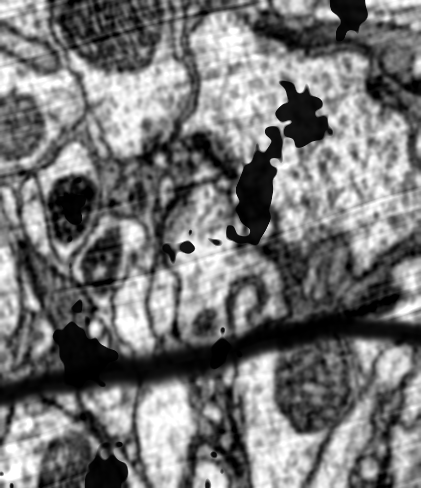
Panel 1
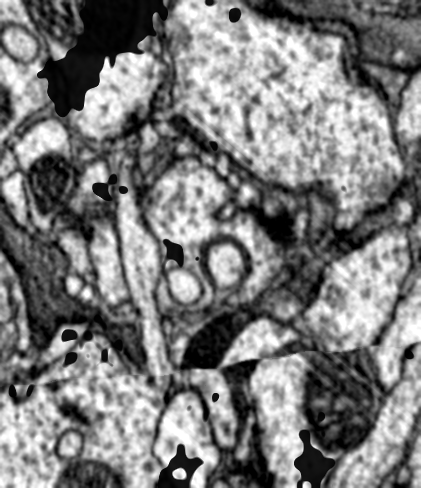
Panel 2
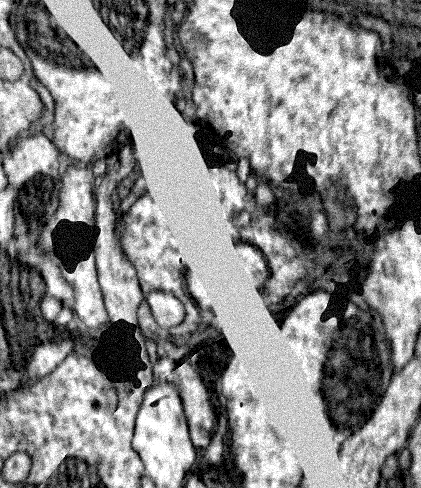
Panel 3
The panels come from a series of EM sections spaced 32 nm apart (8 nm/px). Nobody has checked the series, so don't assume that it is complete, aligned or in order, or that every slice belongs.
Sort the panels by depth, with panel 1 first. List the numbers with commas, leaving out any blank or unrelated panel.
1, 2, 3

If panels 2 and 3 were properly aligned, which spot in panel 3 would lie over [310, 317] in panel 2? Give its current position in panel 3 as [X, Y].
[368, 292]

